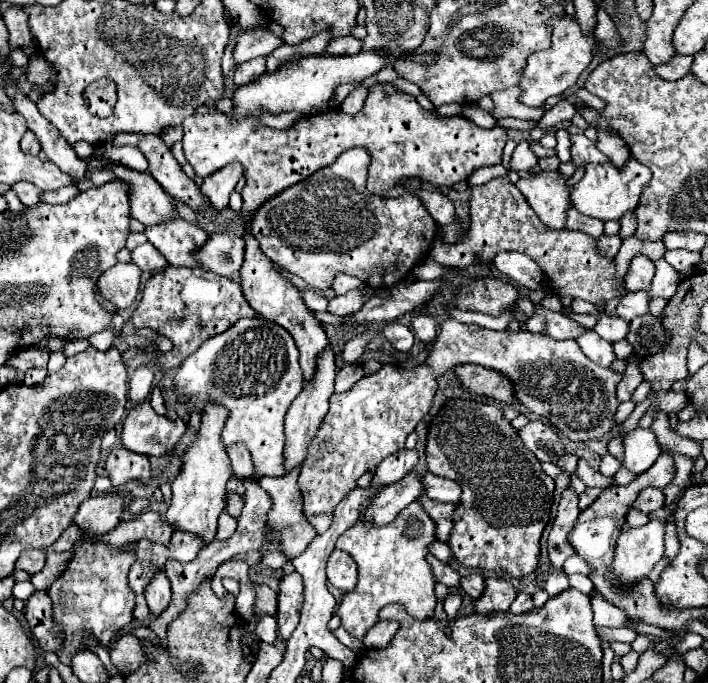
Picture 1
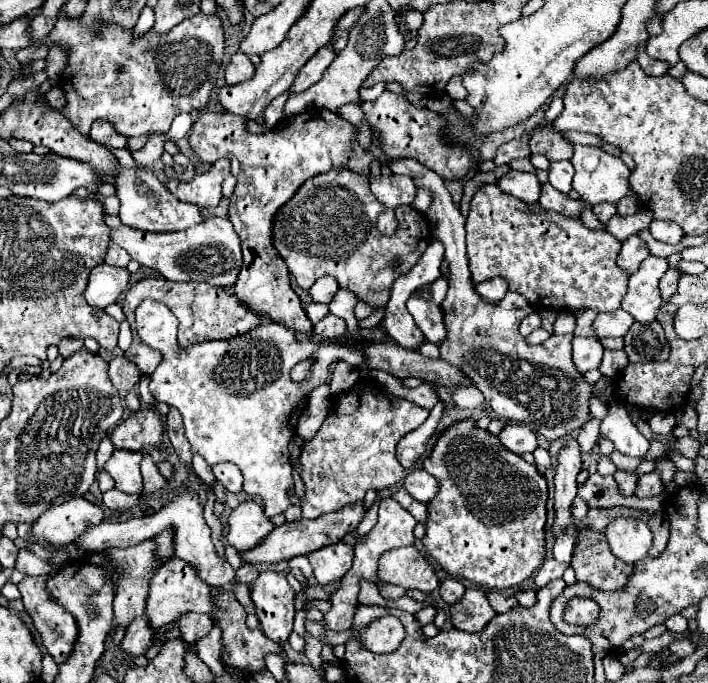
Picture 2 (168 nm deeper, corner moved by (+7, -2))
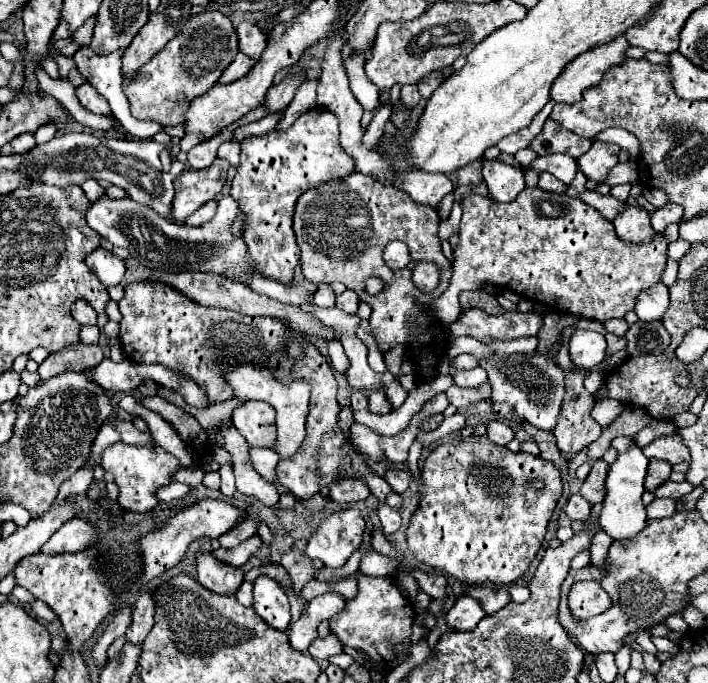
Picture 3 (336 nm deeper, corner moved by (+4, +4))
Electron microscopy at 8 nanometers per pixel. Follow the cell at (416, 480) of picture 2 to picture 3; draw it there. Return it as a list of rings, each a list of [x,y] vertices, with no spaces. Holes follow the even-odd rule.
[[[390,468],[384,476],[384,480],[400,494],[404,494],[410,488],[410,472],[408,470],[398,470],[398,468]]]

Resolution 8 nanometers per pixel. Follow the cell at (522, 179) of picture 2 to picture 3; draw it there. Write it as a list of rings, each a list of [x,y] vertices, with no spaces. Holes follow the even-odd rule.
[[[484,160],[482,172],[490,196],[498,202],[512,202],[516,194],[526,188],[524,172],[498,160]]]

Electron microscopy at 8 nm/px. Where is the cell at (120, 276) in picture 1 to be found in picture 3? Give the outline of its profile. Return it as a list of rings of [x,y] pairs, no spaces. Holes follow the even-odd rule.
[[[96,248],[96,252],[92,252],[86,258],[86,264],[90,266],[90,270],[98,276],[98,280],[108,288],[108,286],[116,286],[122,282],[124,272],[126,272],[126,264],[122,258],[118,258],[116,254],[104,250],[104,248]]]

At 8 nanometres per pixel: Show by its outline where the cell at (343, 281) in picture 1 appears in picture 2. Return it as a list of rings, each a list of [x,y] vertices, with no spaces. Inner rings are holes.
[[[323,276],[319,278],[313,286],[311,286],[311,298],[313,302],[321,302],[321,304],[329,304],[335,296],[335,292],[339,290],[337,286],[337,280],[335,278],[329,278],[329,276]]]

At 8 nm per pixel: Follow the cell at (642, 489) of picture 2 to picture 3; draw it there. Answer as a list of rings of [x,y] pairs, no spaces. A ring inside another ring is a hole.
[[[650,460],[644,488],[648,492],[652,492],[654,488],[658,488],[660,484],[664,484],[670,478],[670,472],[672,472],[672,466],[668,462],[664,462],[664,460]]]

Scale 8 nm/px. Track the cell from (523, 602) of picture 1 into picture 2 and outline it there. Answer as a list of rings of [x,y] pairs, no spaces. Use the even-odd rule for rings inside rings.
[[[489,590],[489,592],[487,592],[487,600],[489,600],[489,604],[493,606],[493,610],[495,610],[497,614],[507,612],[507,610],[511,610],[511,608],[515,608],[515,606],[519,604],[519,602],[515,600],[515,596],[507,596],[507,594],[499,592],[499,590]]]

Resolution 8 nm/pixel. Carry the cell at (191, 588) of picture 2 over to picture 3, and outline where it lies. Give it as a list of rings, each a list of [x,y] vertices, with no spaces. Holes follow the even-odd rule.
[[[146,590],[134,604],[132,626],[126,632],[128,642],[140,644],[148,636],[154,624],[154,614],[156,614],[156,600],[152,600],[152,590]]]

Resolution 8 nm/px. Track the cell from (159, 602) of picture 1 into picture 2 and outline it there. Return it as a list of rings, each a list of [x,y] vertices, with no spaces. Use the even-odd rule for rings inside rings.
[[[145,616],[137,618],[137,622],[131,622],[125,630],[125,638],[121,640],[121,650],[125,658],[133,658],[137,654],[145,654],[147,648],[151,648],[153,630],[145,626]]]

